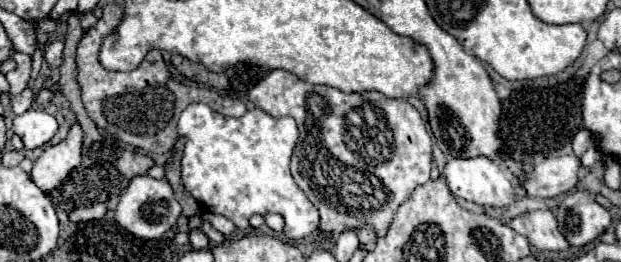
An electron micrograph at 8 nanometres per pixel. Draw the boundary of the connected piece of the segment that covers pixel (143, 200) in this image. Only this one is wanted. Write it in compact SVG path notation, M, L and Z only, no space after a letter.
M136 176L130 180L126 192L122 194L118 206L116 206L116 216L114 220L126 228L130 234L144 238L144 240L154 240L164 236L176 222L180 216L180 204L174 198L174 192L168 184L168 180L156 180L152 176Z

